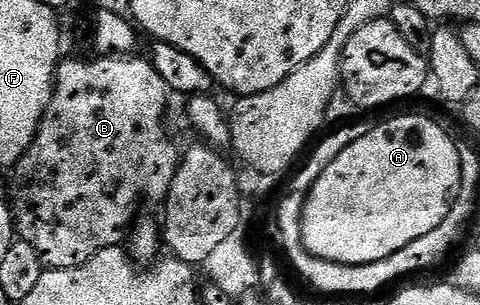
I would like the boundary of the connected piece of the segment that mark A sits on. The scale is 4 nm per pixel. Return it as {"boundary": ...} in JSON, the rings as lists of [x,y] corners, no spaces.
{"boundary":[[[398,115],[371,131],[366,131],[354,138],[341,153],[334,158],[332,165],[320,173],[316,185],[306,198],[306,207],[302,211],[302,246],[309,249],[311,255],[324,261],[332,261],[340,265],[355,267],[356,265],[368,265],[372,261],[384,261],[384,257],[392,257],[392,253],[407,250],[411,245],[417,244],[424,233],[432,233],[450,215],[451,206],[464,182],[464,155],[454,144],[454,139],[434,119],[426,115]]]}

